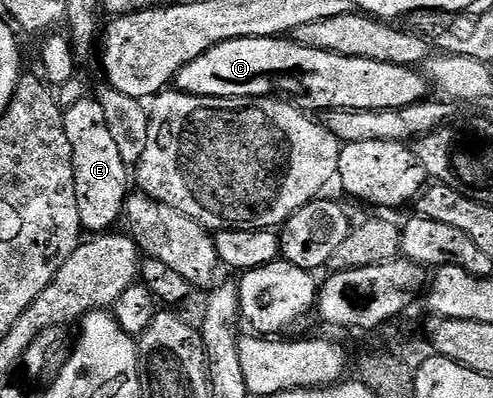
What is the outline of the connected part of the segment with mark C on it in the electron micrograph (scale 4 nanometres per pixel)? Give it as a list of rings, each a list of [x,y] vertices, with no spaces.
[[[246,37],[245,39],[222,41],[220,45],[218,45],[217,47],[213,47],[209,51],[205,51],[205,55],[201,55],[197,59],[193,59],[193,63],[189,63],[187,66],[185,66],[185,68],[175,76],[173,85],[174,88],[180,93],[192,93],[193,95],[197,95],[198,97],[269,97],[272,95],[282,95],[287,99],[295,99],[291,97],[307,97],[308,103],[311,104],[313,108],[323,109],[322,111],[330,111],[333,109],[400,109],[401,107],[405,107],[406,105],[412,105],[413,103],[424,100],[424,98],[428,96],[427,87],[429,89],[428,78],[424,76],[424,74],[420,72],[418,68],[409,65],[394,65],[393,63],[387,63],[385,61],[374,61],[373,59],[367,59],[365,57],[342,57],[340,53],[330,53],[329,51],[325,51],[324,49],[314,49],[309,45],[300,45],[299,42],[294,39],[284,39],[283,37]]]

